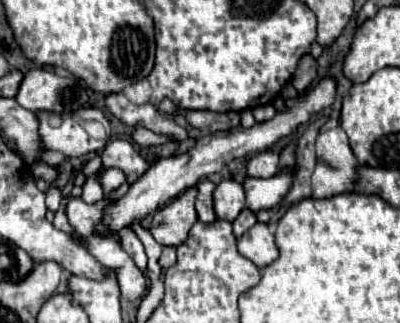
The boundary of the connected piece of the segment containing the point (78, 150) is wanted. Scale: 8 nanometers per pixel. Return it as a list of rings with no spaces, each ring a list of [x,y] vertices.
[[[82,108],[74,114],[40,112],[40,136],[44,136],[44,148],[58,150],[66,156],[86,156],[106,146],[106,140],[92,140],[80,120],[96,120],[110,128],[108,118],[98,108]]]

